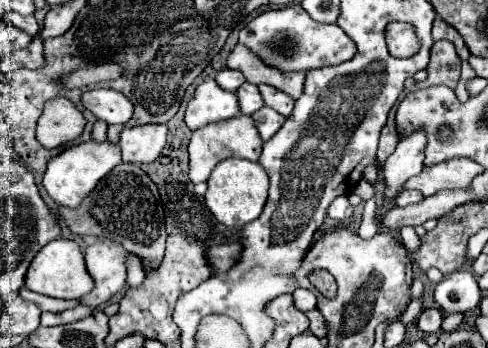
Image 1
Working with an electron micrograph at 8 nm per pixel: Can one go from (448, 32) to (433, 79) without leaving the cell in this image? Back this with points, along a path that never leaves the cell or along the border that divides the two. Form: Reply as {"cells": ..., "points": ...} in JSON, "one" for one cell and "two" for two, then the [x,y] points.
{"cells":"two","points":[[435,41],[446,39],[452,42],[452,44],[455,46],[456,52],[458,53],[458,56],[463,61]]}

